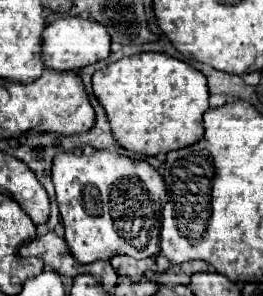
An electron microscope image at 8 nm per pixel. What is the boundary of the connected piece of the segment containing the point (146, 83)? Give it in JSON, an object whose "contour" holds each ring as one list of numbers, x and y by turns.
{"contour":[[141,52,129,58,121,58,93,74,93,92,109,116,115,140,119,146,131,152,157,156,159,152,167,154,171,150,191,146,203,138,203,112,209,108,207,78,183,60,161,52]]}

